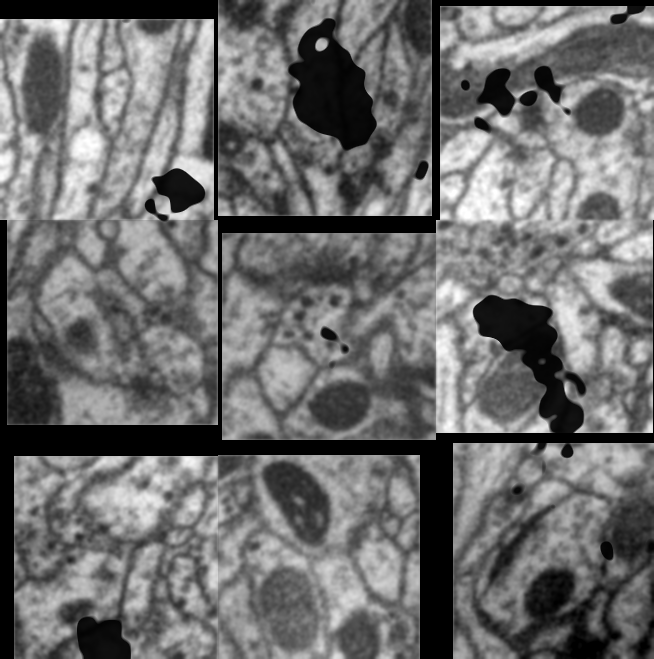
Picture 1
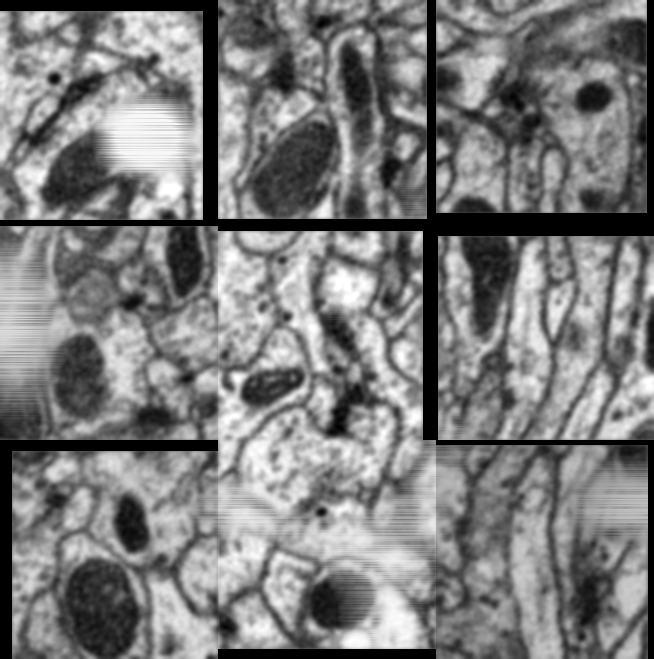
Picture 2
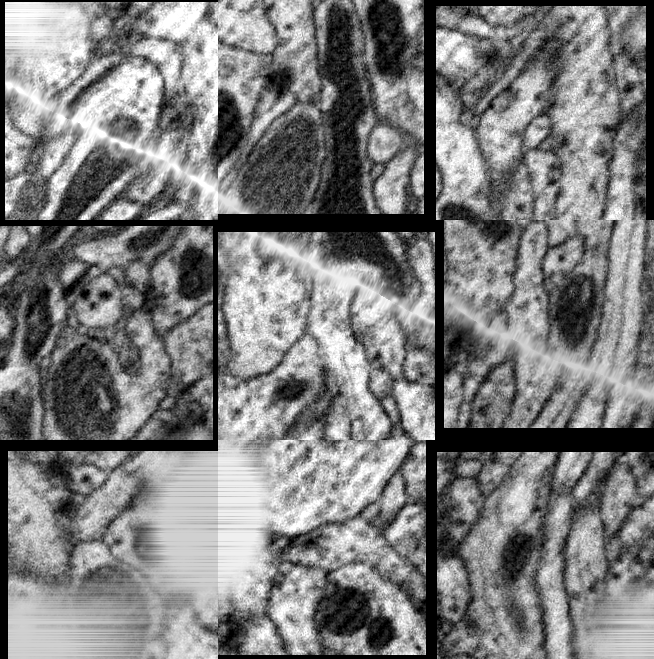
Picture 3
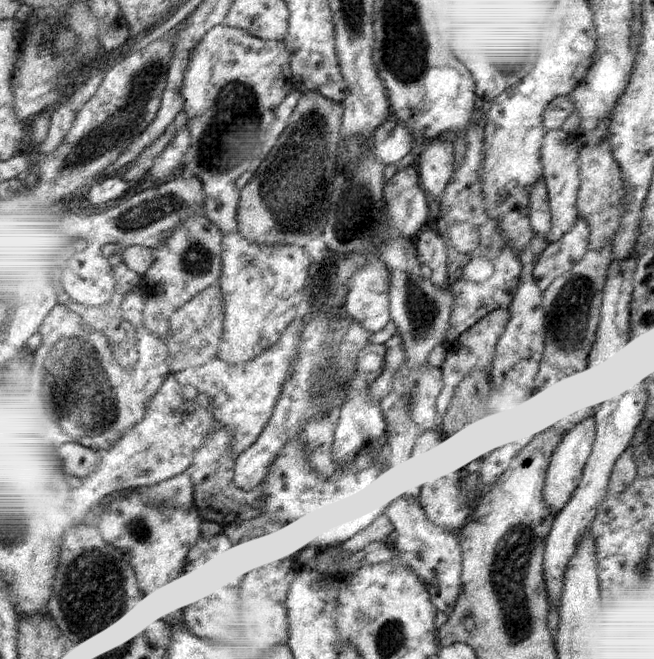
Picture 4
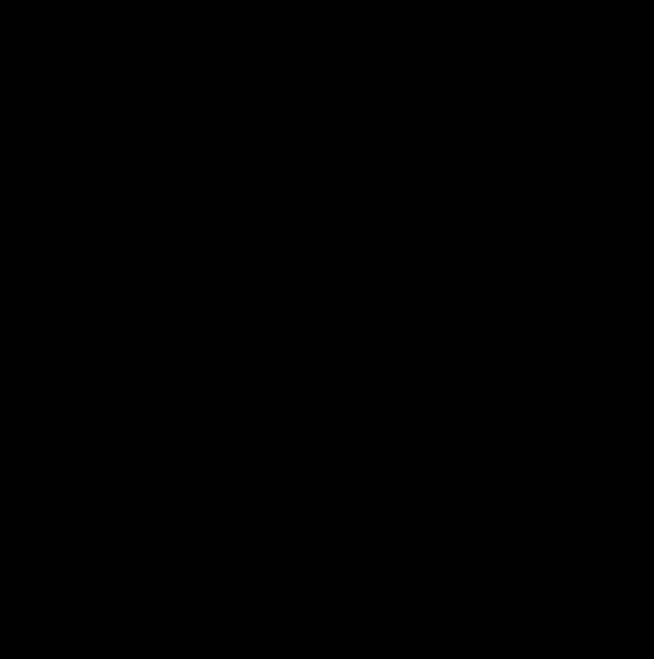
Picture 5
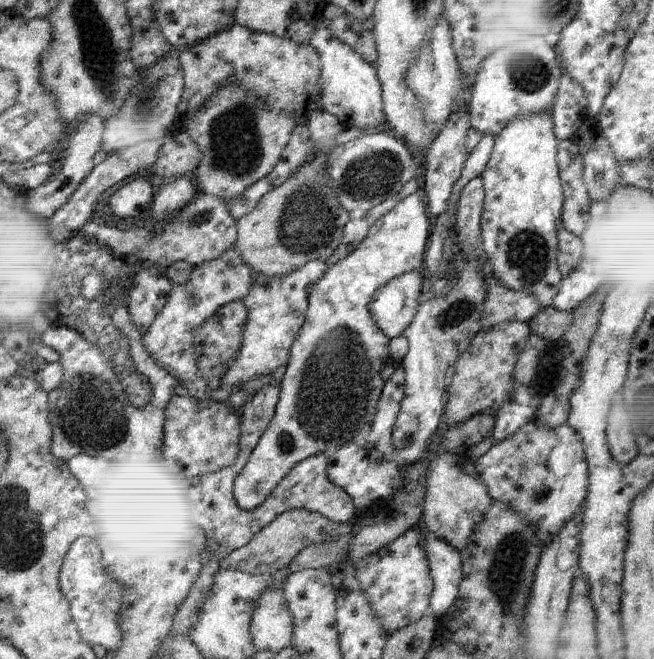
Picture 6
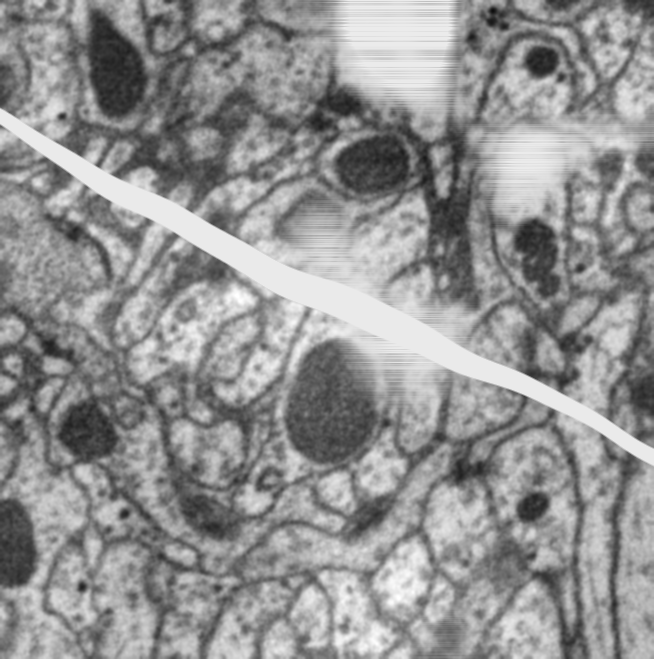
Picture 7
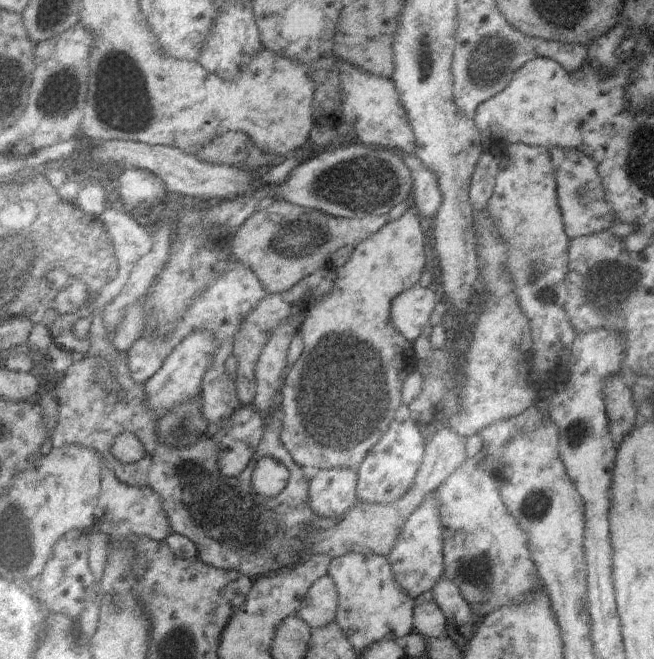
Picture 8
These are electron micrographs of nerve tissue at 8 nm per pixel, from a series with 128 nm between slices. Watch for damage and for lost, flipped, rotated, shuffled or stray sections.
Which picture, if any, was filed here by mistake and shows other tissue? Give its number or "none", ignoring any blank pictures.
none

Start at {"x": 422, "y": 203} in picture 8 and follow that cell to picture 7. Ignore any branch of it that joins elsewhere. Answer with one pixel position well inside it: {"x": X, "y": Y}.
{"x": 487, "y": 24}

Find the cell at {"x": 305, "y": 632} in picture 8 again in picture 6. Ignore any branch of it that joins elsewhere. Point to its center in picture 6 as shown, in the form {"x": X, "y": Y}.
{"x": 273, "y": 625}

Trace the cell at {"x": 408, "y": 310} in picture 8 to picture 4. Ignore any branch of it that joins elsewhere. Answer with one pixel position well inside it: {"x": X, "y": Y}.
{"x": 371, "y": 295}

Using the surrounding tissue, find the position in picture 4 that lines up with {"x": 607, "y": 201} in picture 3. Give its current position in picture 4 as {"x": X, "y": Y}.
{"x": 617, "y": 186}

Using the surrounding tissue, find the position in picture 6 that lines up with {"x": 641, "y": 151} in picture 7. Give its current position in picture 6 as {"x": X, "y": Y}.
{"x": 634, "y": 164}

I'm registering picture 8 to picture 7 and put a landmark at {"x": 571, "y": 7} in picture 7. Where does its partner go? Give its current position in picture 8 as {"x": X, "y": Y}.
{"x": 563, "y": 22}

